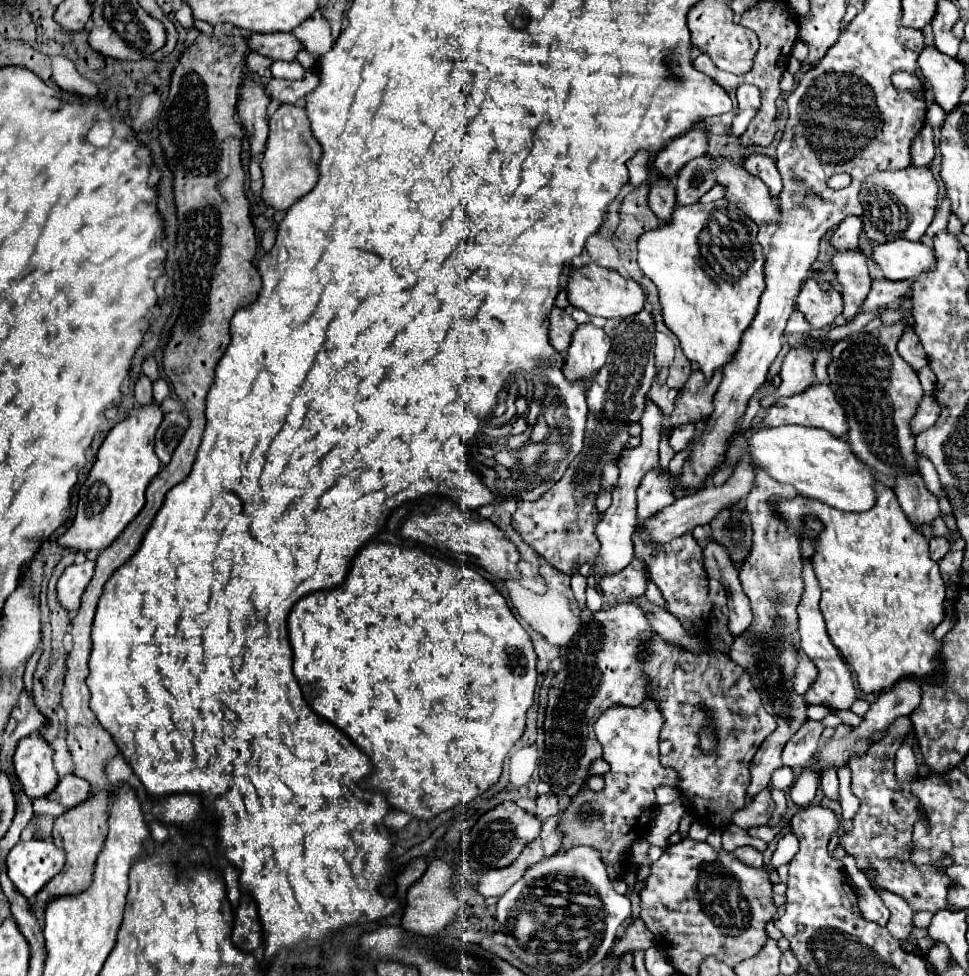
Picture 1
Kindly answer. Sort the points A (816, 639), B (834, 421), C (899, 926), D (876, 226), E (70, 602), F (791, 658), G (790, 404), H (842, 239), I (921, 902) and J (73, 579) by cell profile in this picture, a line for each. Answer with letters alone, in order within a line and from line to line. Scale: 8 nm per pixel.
A
B G
C
D
E J
F
H
I

